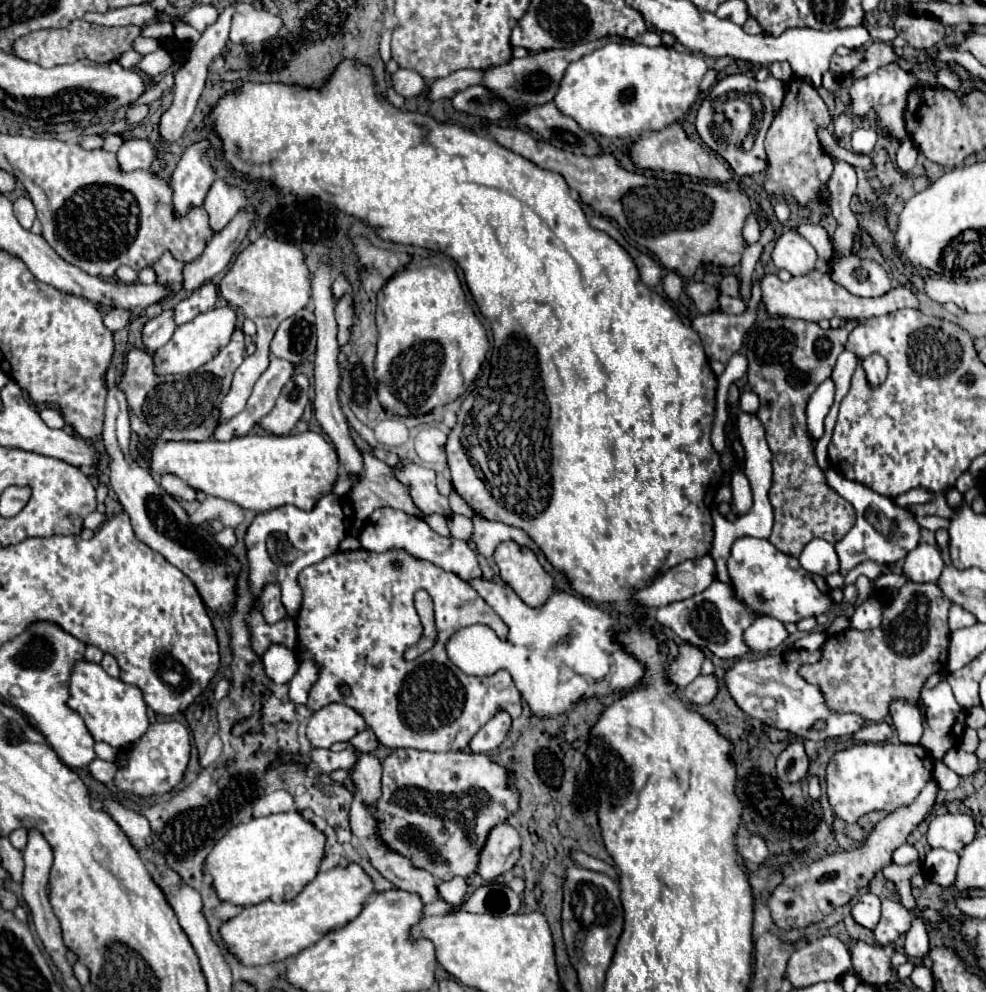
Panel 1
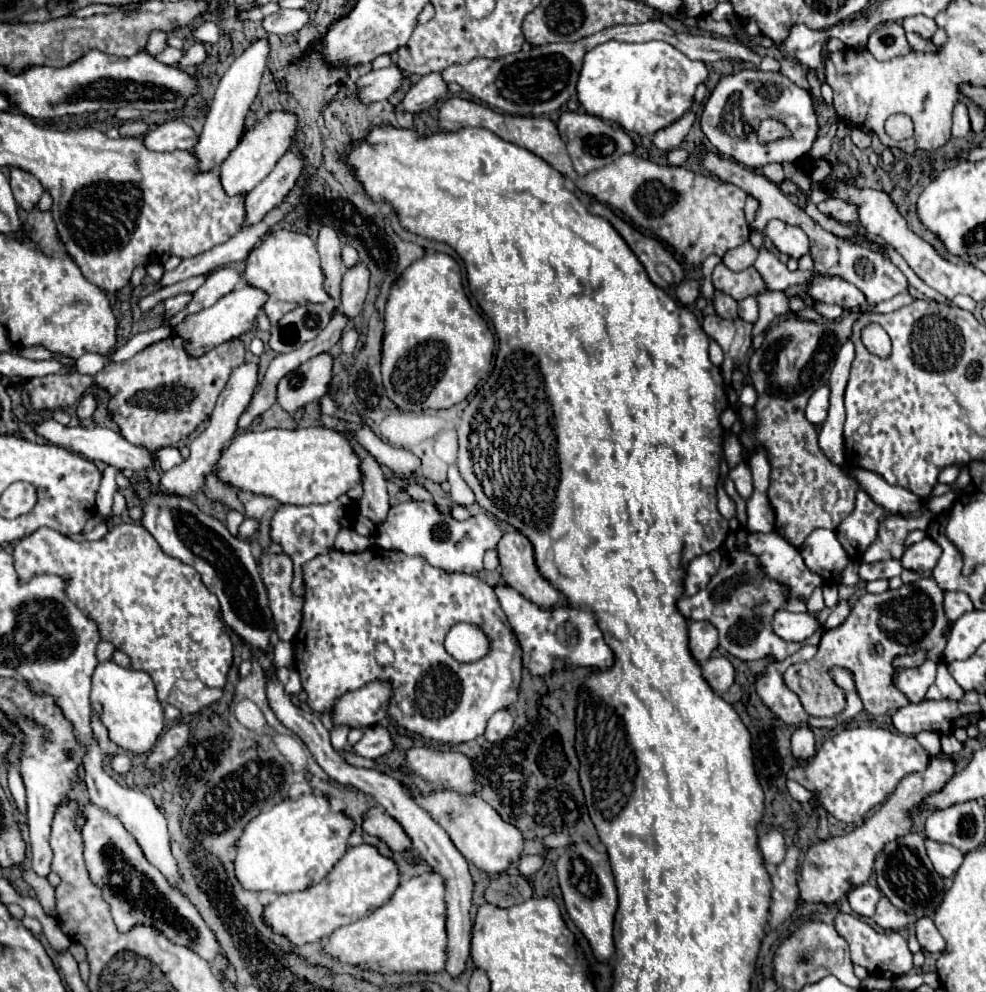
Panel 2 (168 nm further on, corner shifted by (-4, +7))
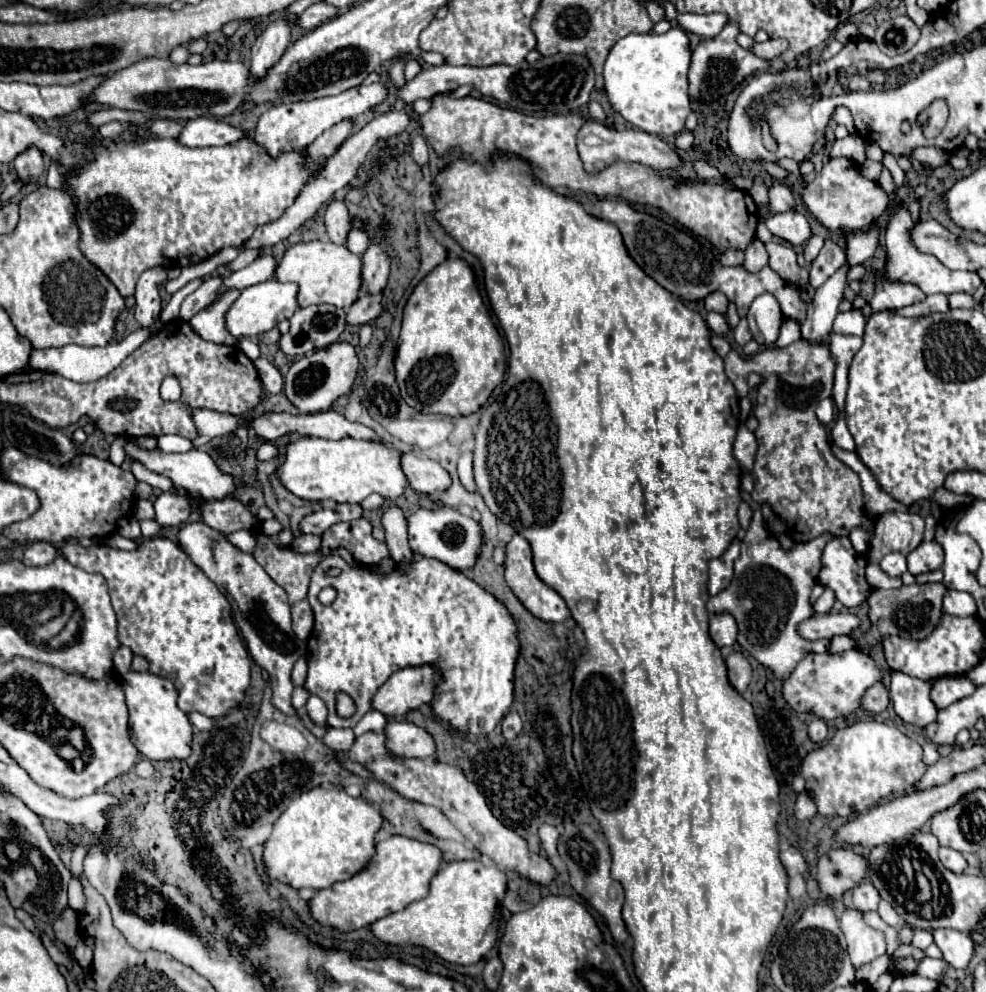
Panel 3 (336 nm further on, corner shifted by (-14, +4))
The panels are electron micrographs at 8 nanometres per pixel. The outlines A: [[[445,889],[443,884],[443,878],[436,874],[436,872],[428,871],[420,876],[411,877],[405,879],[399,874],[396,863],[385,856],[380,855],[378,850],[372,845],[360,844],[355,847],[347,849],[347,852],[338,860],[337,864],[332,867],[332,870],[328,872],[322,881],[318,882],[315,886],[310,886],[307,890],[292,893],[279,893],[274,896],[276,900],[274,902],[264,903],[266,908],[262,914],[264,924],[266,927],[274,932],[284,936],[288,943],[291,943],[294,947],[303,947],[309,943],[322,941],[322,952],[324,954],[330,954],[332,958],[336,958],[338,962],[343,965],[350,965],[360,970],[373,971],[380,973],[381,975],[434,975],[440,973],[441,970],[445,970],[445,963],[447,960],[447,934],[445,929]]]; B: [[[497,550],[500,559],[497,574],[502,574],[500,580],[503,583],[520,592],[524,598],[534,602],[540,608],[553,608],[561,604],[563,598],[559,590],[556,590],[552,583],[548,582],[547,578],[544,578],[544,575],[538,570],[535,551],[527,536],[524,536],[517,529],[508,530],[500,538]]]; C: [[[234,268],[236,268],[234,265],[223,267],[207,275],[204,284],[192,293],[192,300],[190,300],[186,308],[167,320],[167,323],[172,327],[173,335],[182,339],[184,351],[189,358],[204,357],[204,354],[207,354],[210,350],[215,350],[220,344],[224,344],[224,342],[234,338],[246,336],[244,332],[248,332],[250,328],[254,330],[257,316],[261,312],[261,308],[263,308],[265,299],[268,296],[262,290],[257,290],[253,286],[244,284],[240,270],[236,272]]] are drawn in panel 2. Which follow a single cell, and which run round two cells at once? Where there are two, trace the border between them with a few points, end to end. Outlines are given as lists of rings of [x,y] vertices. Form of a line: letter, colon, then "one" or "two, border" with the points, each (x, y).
A: two, border (402, 878), (384, 903), (378, 905), (364, 917), (337, 927), (321, 940)
B: one
C: two, border (243, 284), (222, 295), (211, 305), (193, 313), (188, 313), (172, 327)

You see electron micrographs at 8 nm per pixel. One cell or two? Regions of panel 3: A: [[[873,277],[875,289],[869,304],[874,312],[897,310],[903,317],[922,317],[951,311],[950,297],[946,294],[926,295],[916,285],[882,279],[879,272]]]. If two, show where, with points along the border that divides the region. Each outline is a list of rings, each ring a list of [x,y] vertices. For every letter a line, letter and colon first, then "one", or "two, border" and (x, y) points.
A: two, border (927, 296), (916, 303), (897, 310)

